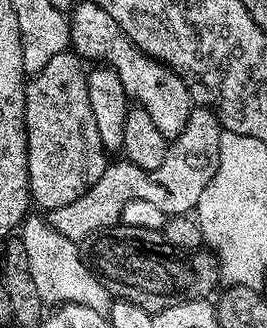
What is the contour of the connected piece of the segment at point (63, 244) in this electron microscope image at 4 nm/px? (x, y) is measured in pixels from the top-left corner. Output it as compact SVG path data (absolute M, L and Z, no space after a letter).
M27 216L20 226L20 240L24 243L24 251L28 251L28 271L32 271L32 283L36 283L36 291L43 302L94 307L99 304L97 301L107 300L106 290L90 272L90 266L86 264L79 246L72 239L60 235L60 231L51 227L45 216Z

